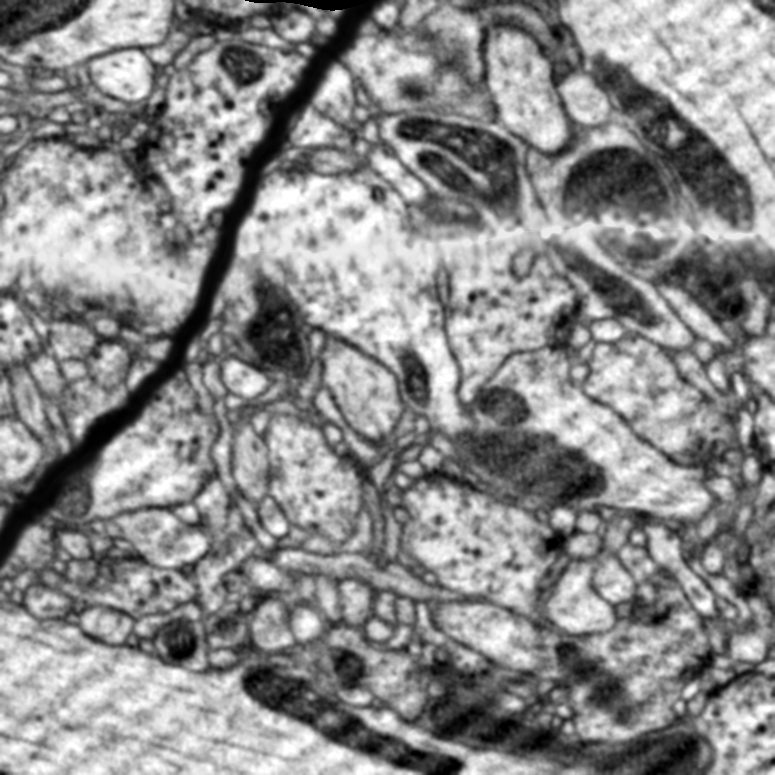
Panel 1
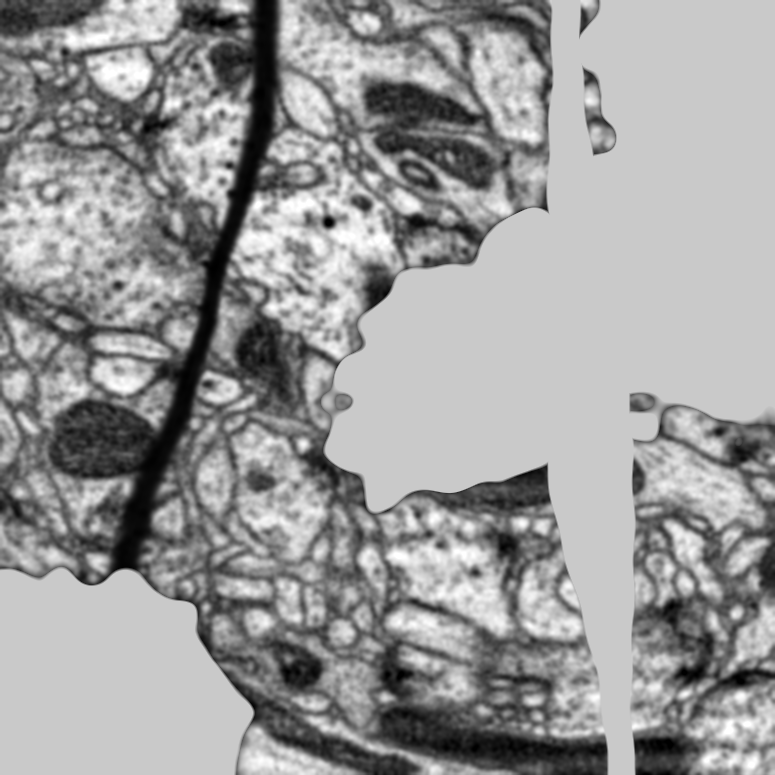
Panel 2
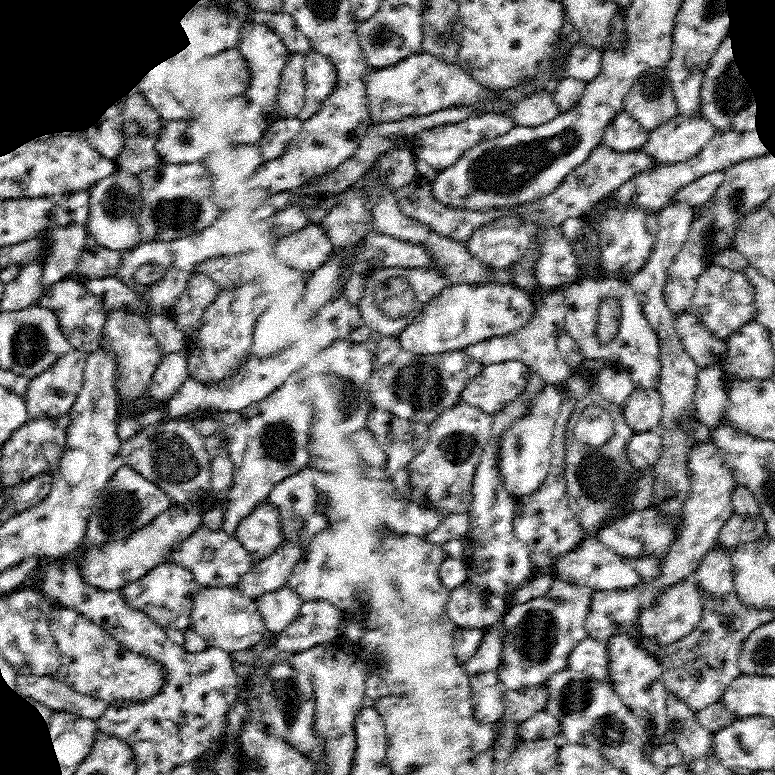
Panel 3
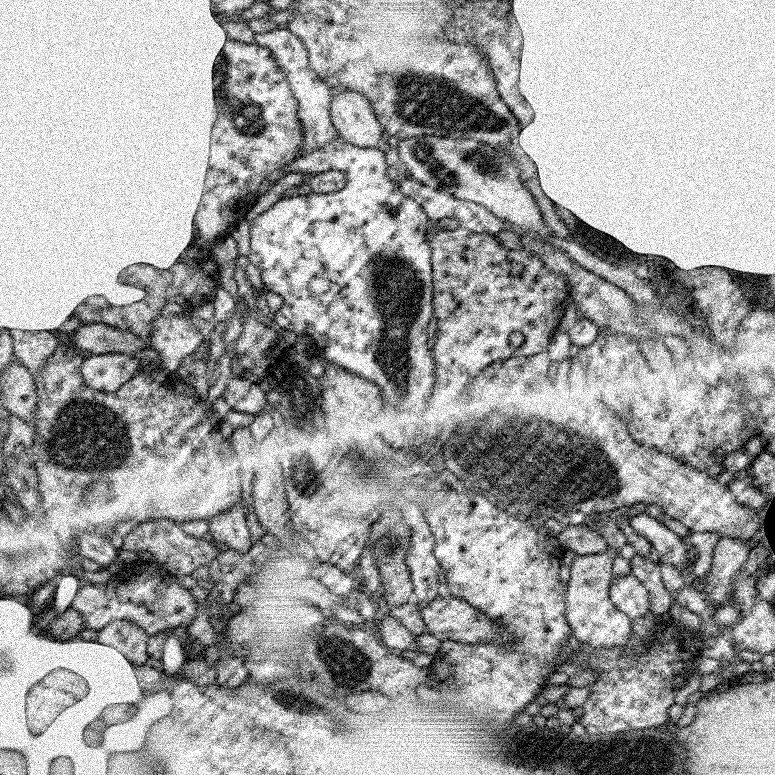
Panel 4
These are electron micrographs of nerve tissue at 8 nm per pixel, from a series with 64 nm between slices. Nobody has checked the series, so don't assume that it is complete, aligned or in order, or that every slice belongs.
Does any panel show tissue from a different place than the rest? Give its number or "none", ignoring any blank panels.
3

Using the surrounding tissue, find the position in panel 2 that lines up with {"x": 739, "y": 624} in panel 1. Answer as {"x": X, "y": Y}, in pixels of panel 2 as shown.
{"x": 748, "y": 624}

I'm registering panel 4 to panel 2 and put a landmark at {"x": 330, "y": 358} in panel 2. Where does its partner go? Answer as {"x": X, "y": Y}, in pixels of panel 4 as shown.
{"x": 347, "y": 363}

